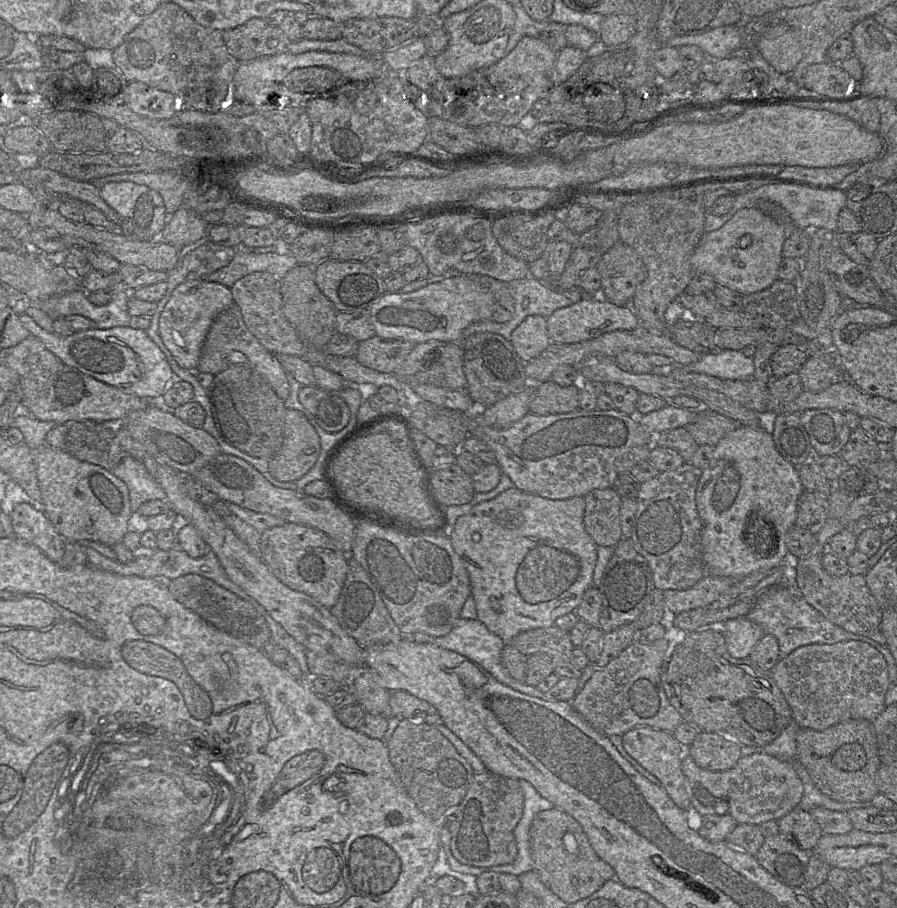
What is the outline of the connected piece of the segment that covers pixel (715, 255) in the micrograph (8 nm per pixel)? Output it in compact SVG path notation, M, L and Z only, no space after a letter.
M757 207L741 208L719 229L702 235L690 257L694 272L710 275L716 284L725 286L742 295L759 292L778 279L782 246L786 228Z

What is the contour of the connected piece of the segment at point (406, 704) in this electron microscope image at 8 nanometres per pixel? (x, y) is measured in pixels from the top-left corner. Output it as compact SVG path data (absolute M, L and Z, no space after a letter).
M390 691L389 705L393 716L423 722L433 727L443 724L437 710L428 702L405 691Z

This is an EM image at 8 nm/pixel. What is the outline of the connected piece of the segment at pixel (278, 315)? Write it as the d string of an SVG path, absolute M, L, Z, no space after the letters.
M254 272L235 282L230 291L233 303L241 311L246 328L266 350L273 354L300 357L312 367L324 367L326 355L329 354L322 349L308 348L284 316L280 279L275 278L268 272Z

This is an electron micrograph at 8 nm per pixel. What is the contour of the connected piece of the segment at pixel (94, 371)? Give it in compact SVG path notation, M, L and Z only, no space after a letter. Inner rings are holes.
M25 313L19 315L19 321L30 335L39 339L50 352L60 359L64 366L74 367L124 393L148 401L159 401L175 380L166 356L144 330L133 329L130 326L110 329L92 328L74 332L69 336L59 336L54 332L43 330Z

